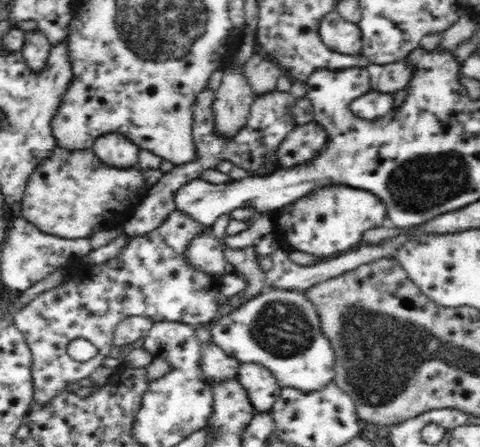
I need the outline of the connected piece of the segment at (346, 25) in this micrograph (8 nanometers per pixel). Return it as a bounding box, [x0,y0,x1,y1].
[319,10,363,57]

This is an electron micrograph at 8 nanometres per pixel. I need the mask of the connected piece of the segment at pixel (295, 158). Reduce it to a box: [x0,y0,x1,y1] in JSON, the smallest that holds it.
[276,121,325,169]

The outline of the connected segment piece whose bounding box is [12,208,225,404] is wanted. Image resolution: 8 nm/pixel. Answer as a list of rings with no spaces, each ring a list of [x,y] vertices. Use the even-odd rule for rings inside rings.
[[[176,208],[158,228],[151,229],[142,236],[131,237],[118,256],[100,265],[92,263],[92,268],[84,268],[84,274],[74,276],[74,280],[67,278],[64,284],[39,293],[27,305],[12,314],[14,324],[31,350],[33,396],[36,401],[47,404],[60,389],[68,389],[68,382],[86,378],[98,366],[102,366],[102,360],[116,352],[113,346],[113,331],[128,316],[149,317],[153,322],[182,322],[195,327],[211,322],[216,312],[225,306],[220,287],[222,276],[210,278],[185,259],[185,250],[200,232],[214,232],[214,224],[200,224]],[[78,338],[92,342],[98,350],[97,355],[85,362],[72,359],[66,348],[72,340]]]

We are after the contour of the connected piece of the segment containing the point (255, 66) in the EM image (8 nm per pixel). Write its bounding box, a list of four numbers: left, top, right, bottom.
[243,55,284,97]

